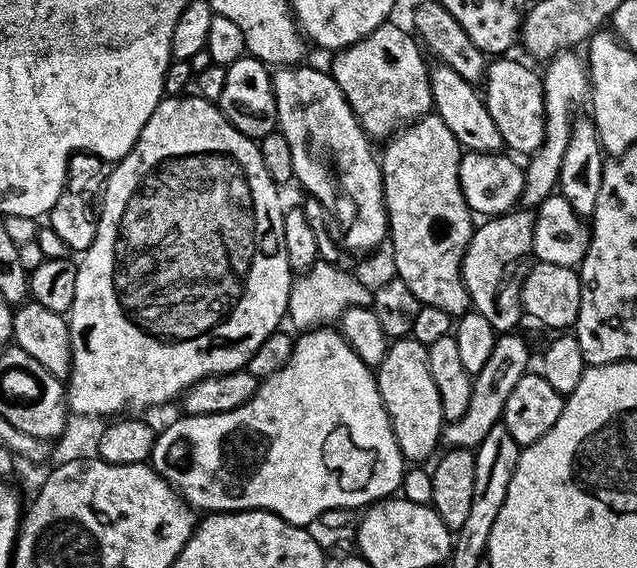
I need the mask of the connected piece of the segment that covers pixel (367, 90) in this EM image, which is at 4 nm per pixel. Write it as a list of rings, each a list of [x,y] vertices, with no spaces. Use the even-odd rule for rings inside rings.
[[[393,23],[380,24],[359,42],[340,49],[334,55],[337,57],[333,60],[333,68],[331,67],[333,81],[337,83],[339,90],[343,90],[343,94],[347,98],[351,110],[357,115],[357,121],[361,124],[366,136],[374,141],[381,139],[384,141],[394,135],[402,126],[412,124],[413,121],[430,115],[433,107],[433,95],[429,81],[431,68],[430,65],[425,65],[426,53],[412,31],[404,32],[399,25]]]

